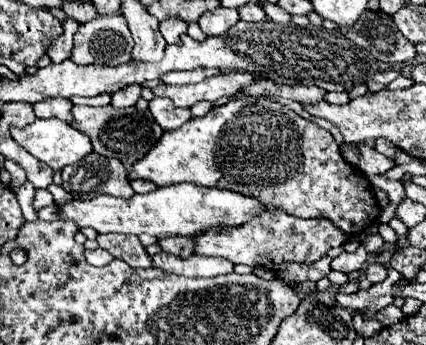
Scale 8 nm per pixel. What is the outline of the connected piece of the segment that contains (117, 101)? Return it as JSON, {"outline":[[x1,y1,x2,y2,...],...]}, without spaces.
{"outline":[[127,86,117,90,117,94,113,94,111,106,115,108,127,108,127,106,135,106,135,102,141,98,141,86]]}

